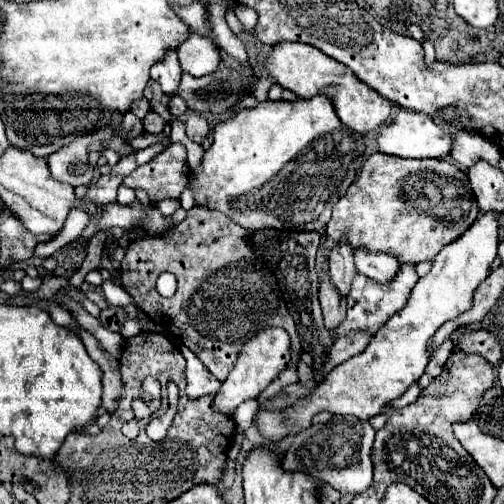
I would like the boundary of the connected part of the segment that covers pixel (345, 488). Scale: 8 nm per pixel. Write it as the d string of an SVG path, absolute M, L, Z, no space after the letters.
M332 416L326 424L314 424L304 434L296 434L286 450L280 466L286 472L306 472L320 482L332 484L342 494L360 494L372 484L370 450L374 442L374 428L368 420Z

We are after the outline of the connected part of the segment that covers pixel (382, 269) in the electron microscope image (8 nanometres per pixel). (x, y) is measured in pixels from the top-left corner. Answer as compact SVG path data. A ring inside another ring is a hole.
M356 250L354 260L360 274L380 284L390 284L400 268L396 258L390 258L390 254L364 254L364 250Z

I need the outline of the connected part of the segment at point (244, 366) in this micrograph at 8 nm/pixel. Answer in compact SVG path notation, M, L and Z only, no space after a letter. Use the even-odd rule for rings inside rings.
M268 328L256 334L256 338L248 340L236 360L236 366L228 374L228 378L222 382L222 388L216 394L216 408L222 414L232 414L242 402L250 398L258 398L260 392L288 366L290 362L290 336L284 328Z

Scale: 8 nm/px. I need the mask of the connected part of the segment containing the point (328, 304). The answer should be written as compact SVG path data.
M320 270L320 304L324 314L324 326L334 334L340 326L340 322L346 318L346 300L332 290L332 282L328 278L328 270Z

